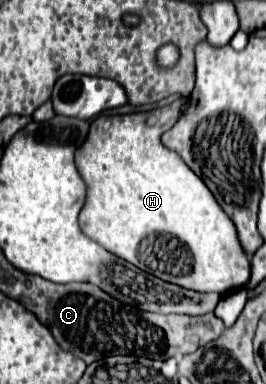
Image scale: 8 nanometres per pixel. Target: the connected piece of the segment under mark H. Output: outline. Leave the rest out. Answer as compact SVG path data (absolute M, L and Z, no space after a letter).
M186 98L166 108L134 114L100 114L90 122L88 136L74 152L74 164L86 184L86 200L78 216L80 230L118 258L184 288L198 292L226 292L246 284L250 260L240 248L236 228L226 212L216 204L206 184L180 160L180 156L160 144L160 136L176 124L186 108Z

